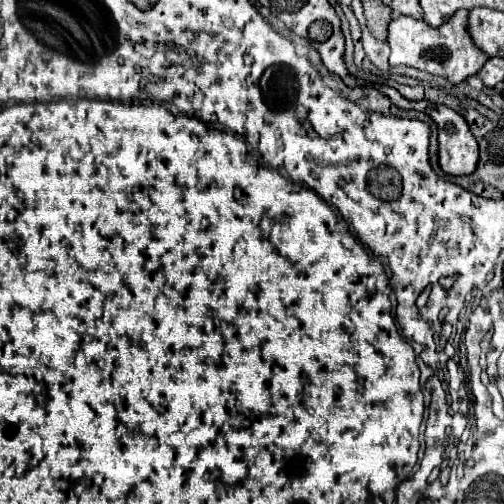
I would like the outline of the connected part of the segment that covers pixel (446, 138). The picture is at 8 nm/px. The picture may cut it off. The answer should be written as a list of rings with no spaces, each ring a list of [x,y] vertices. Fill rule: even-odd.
[[[392,88],[388,90],[388,98],[396,106],[406,108],[406,110],[420,110],[420,112],[428,114],[436,122],[436,126],[438,126],[438,164],[440,164],[442,172],[446,172],[450,176],[462,176],[462,174],[472,174],[474,172],[474,168],[478,164],[478,142],[474,140],[472,132],[468,130],[466,120],[458,112],[450,110],[448,106],[436,106],[436,104],[426,102],[426,100],[410,102],[400,92],[396,92]]]

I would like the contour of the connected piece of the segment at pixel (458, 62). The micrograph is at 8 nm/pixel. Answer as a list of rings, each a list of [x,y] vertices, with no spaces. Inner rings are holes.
[[[466,10],[454,12],[454,16],[438,28],[428,26],[424,20],[398,16],[388,26],[388,46],[390,46],[390,66],[412,66],[434,76],[442,76],[452,84],[464,82],[468,76],[474,76],[488,56],[474,46],[470,36],[466,36]]]

